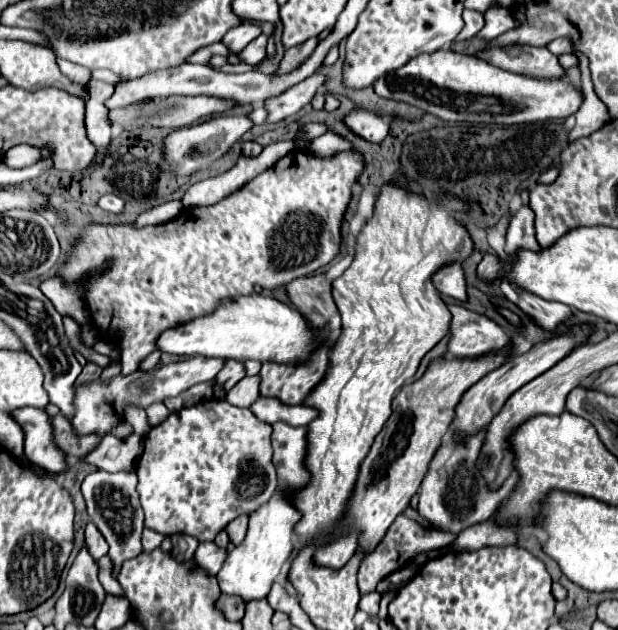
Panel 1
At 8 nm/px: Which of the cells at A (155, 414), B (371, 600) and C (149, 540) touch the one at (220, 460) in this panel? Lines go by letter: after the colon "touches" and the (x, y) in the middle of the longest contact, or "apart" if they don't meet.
A: touches (162, 421)
B: apart
C: touches (154, 530)

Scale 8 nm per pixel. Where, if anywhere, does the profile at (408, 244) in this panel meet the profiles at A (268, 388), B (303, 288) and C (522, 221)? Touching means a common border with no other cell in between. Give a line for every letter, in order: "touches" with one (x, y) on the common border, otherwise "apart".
A: touches (321, 380)
B: touches (333, 298)
C: apart

